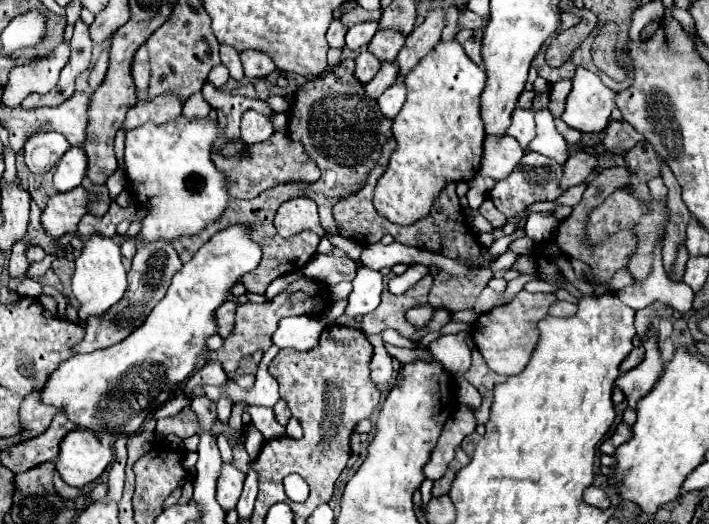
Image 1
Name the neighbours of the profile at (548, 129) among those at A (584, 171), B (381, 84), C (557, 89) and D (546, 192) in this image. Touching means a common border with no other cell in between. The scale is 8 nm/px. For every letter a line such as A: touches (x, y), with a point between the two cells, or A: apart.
A: touches (567, 159)
B: apart
C: touches (550, 112)
D: touches (546, 156)

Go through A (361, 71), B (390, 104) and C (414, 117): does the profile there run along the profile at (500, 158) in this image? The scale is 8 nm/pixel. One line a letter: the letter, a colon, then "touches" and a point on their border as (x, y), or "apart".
A: apart
B: apart
C: touches (482, 155)

